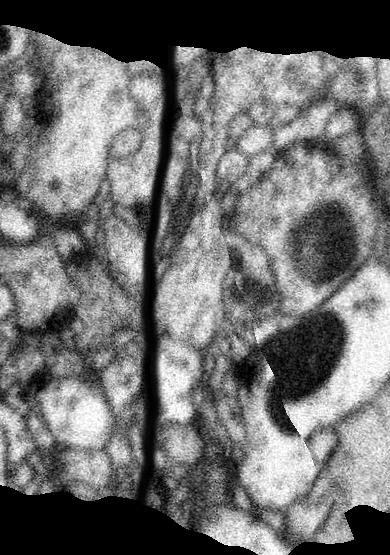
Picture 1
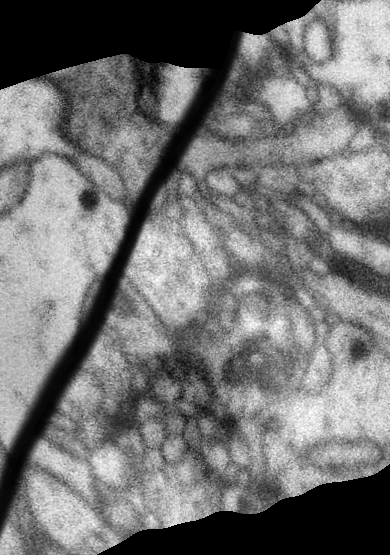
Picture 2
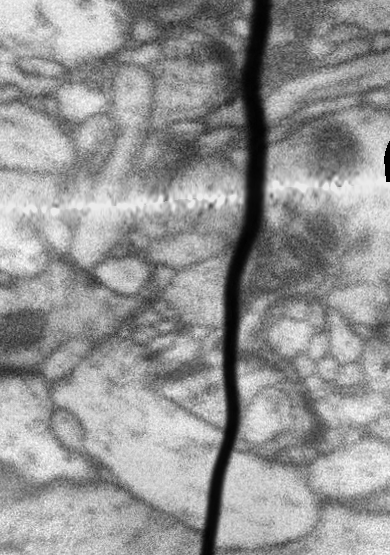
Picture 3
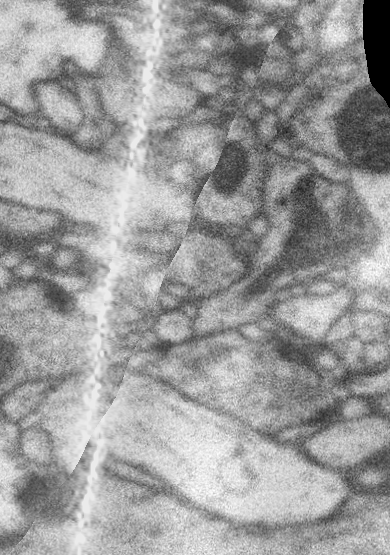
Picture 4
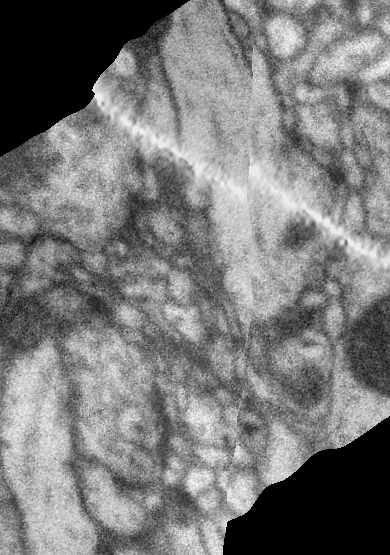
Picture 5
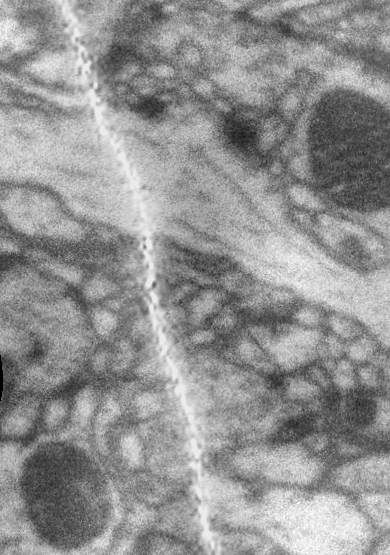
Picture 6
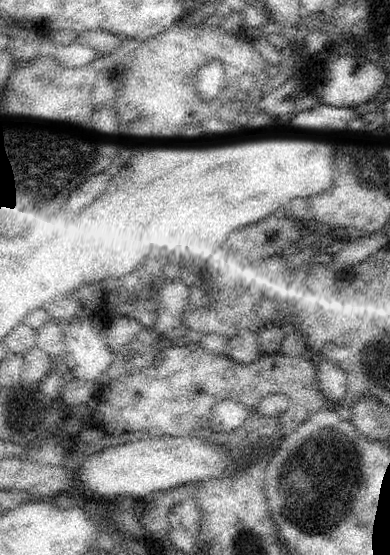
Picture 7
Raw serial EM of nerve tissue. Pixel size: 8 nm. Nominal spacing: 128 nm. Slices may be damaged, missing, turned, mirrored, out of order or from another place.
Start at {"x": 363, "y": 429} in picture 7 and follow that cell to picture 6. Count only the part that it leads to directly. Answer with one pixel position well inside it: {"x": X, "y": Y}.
{"x": 17, "y": 423}

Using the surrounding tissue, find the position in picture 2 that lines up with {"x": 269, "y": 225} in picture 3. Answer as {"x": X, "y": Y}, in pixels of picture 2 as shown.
{"x": 263, "y": 340}

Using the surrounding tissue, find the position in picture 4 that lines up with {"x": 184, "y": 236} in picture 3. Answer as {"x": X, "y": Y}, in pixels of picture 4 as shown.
{"x": 144, "y": 243}

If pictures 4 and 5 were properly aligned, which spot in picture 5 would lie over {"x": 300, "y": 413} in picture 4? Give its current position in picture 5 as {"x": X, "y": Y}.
{"x": 122, "y": 466}

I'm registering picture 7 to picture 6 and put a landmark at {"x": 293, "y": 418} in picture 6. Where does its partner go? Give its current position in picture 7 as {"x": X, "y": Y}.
{"x": 85, "y": 415}

